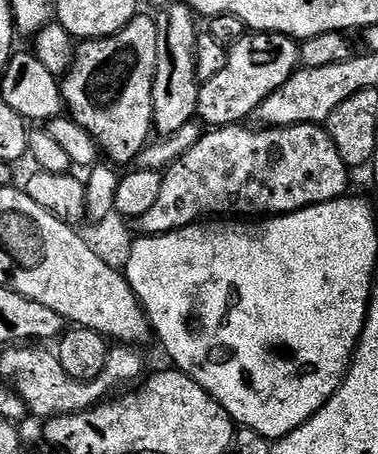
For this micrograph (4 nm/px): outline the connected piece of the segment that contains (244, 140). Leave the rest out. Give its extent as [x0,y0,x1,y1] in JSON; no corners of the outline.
[137,125,349,236]

